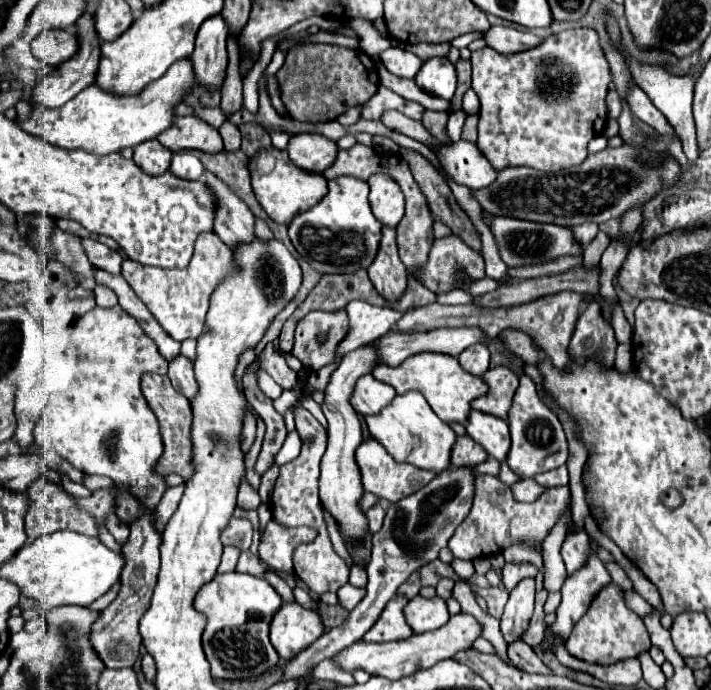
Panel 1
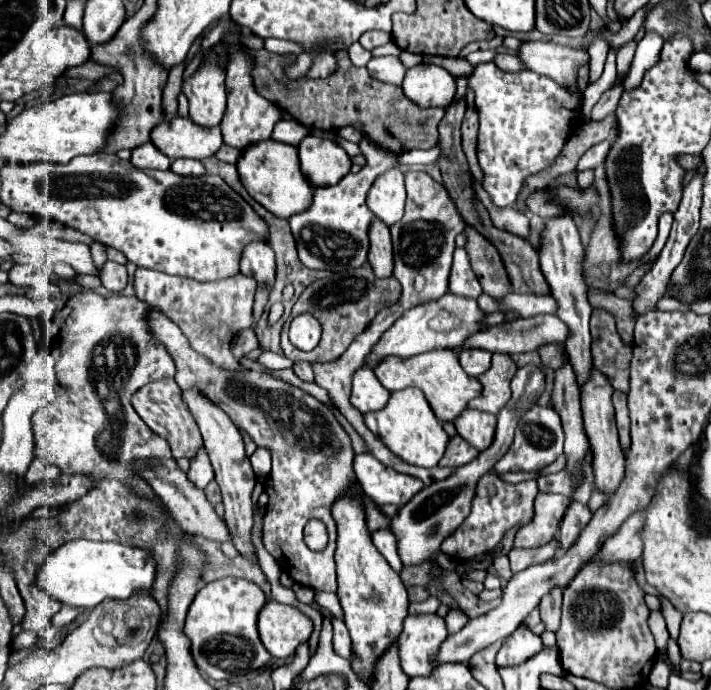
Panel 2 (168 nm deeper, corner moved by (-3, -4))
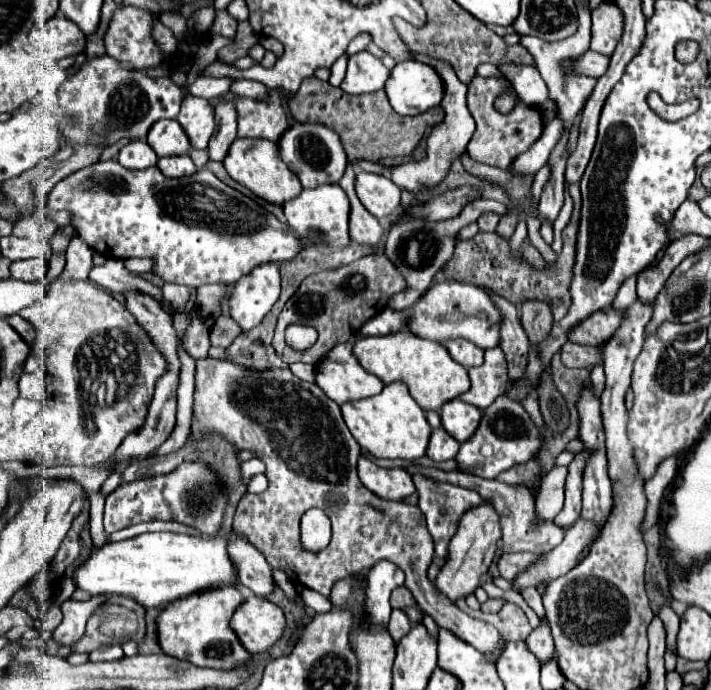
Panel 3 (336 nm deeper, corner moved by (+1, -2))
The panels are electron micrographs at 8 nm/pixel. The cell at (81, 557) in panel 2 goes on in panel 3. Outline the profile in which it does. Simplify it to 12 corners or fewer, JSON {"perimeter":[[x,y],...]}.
{"perimeter":[[151,532],[93,550],[75,584],[145,608],[233,586],[229,536]]}

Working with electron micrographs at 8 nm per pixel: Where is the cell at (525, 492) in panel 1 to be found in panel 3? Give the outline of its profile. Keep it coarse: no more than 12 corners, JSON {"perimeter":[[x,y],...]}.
{"perimeter":[[567,466],[545,474],[535,498],[539,518],[553,520],[563,508]]}

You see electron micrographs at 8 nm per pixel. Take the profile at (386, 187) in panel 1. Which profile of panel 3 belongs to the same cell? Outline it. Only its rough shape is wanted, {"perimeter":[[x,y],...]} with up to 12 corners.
{"perimeter":[[359,172],[355,190],[379,220],[401,204],[401,188],[379,174]]}

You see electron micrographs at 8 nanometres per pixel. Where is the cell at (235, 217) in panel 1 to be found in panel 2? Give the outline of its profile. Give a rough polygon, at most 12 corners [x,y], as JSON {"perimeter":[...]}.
{"perimeter":[[265,240],[243,248],[241,272],[275,280],[275,256]]}

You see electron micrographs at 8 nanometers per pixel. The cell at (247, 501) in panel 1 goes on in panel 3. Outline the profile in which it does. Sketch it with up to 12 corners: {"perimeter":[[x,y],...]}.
{"perimeter":[[264,474],[256,475],[247,485],[248,492],[259,494],[268,487]]}

